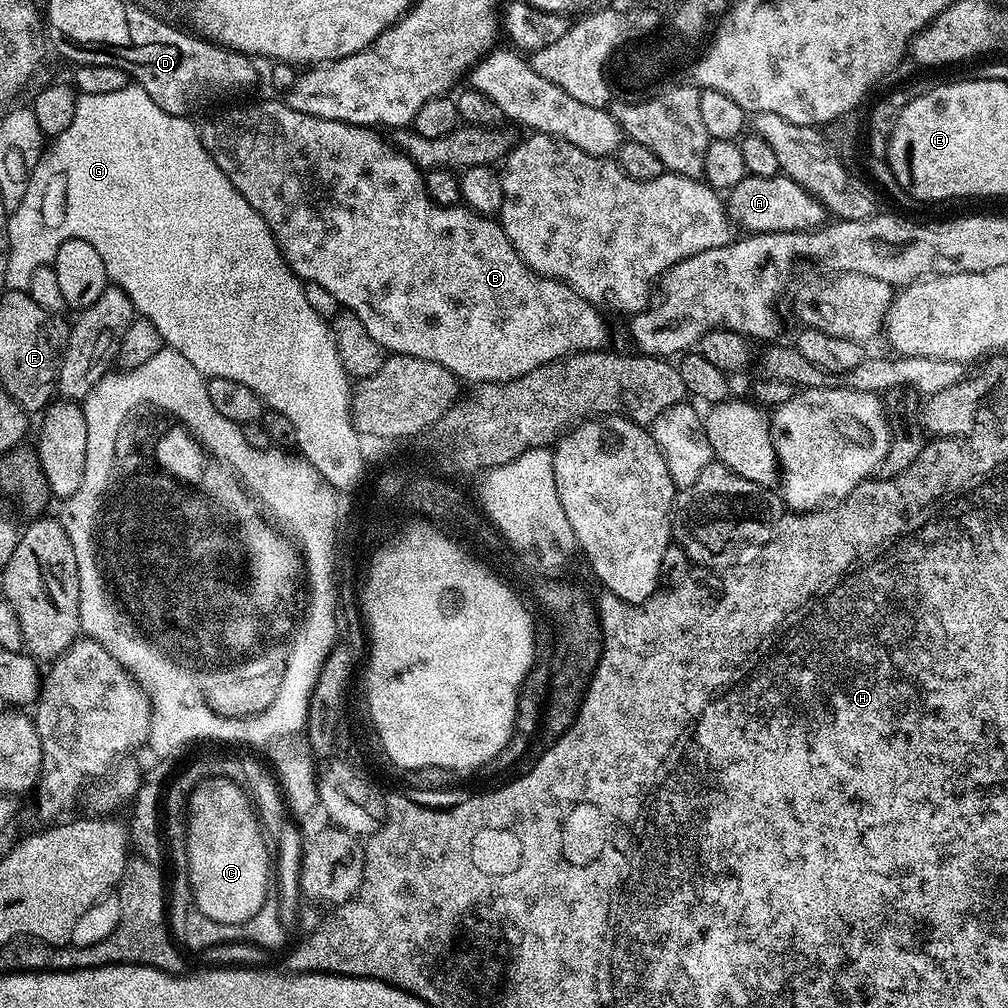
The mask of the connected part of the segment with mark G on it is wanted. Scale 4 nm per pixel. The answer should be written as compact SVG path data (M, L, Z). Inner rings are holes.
M129 82L122 90L113 90L111 94L86 94L76 101L74 110L74 122L62 130L62 134L51 137L50 143L40 155L38 166L28 179L26 194L18 206L11 209L8 217L8 261L6 262L6 285L13 292L28 292L30 278L34 270L51 265L52 259L58 254L58 246L67 240L81 240L90 242L94 250L102 257L102 266L106 266L106 274L109 281L115 287L122 289L130 298L133 309L143 319L149 320L158 334L162 334L165 345L172 348L194 370L198 370L205 378L230 378L234 382L242 382L242 386L250 386L254 394L264 405L273 408L286 416L286 420L294 426L296 431L295 447L305 456L306 460L314 465L318 474L333 486L340 490L352 488L360 480L364 472L364 448L362 437L352 425L352 389L353 381L340 357L340 351L336 345L336 337L333 336L329 321L323 320L310 306L304 289L305 281L293 272L292 267L286 262L274 234L268 223L246 202L246 198L222 174L218 162L210 158L210 154L202 146L199 127L186 116L166 114L150 94L135 82Z

